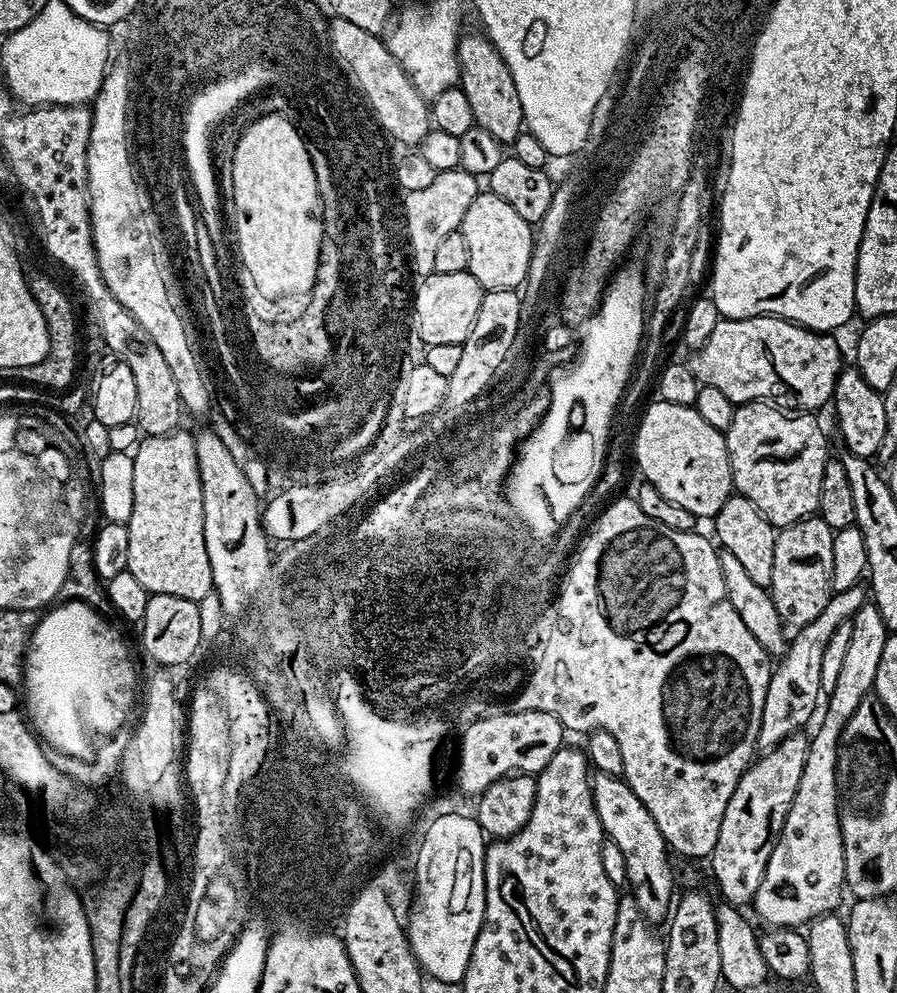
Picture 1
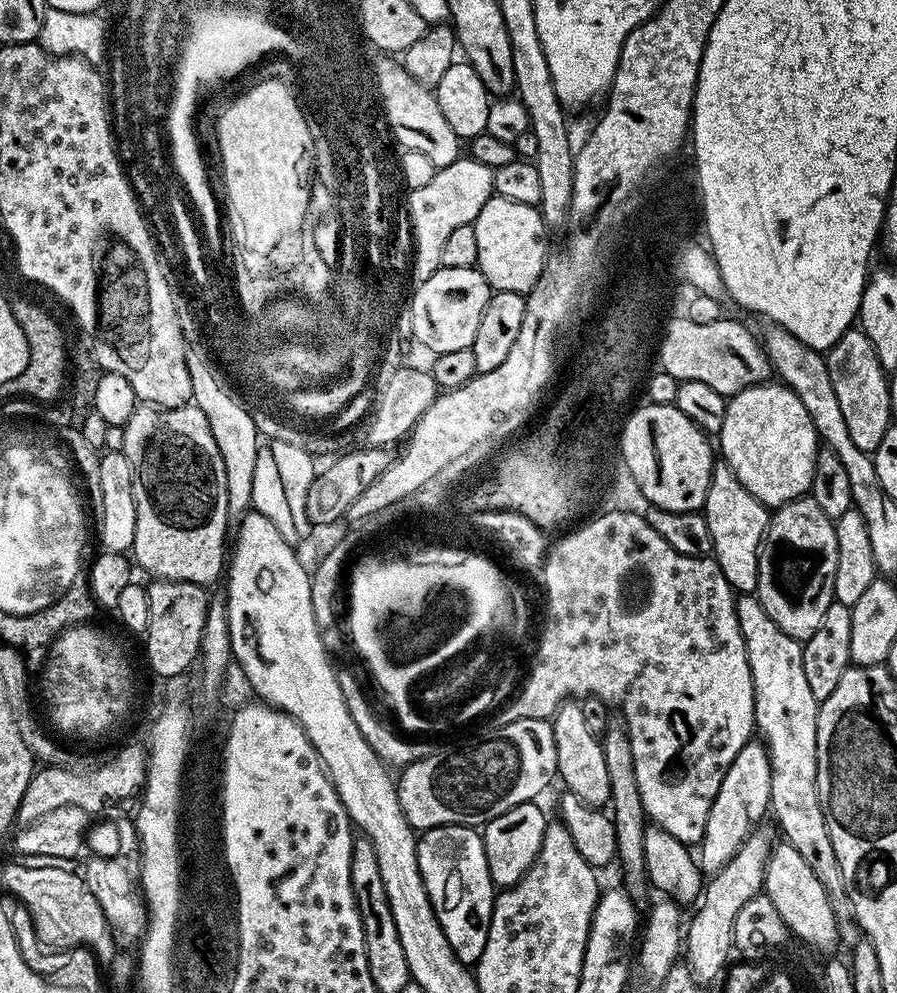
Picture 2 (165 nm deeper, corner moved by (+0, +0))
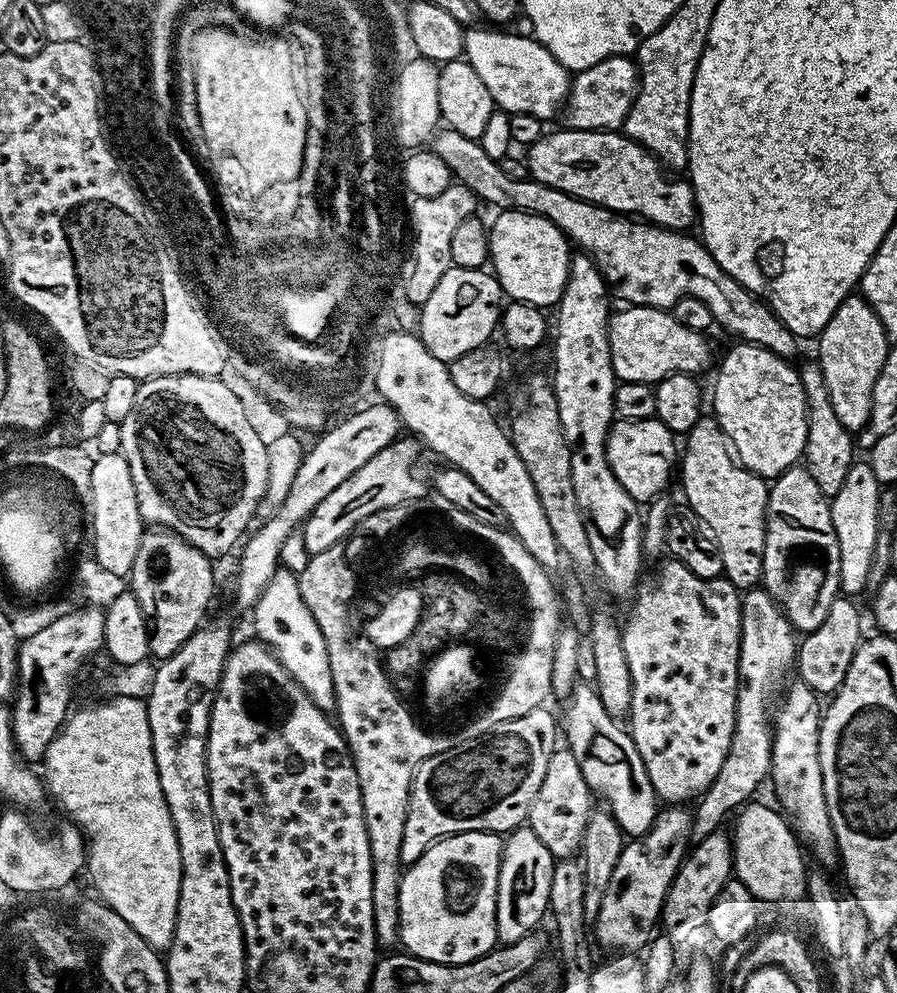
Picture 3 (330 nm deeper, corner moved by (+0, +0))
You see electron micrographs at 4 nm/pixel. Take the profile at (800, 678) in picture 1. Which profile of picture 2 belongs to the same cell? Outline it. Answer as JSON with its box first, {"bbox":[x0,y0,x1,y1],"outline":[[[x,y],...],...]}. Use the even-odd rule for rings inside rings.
{"bbox":[698,738,771,873],"outline":[[[753,738],[746,746],[742,746],[742,750],[738,750],[738,758],[730,762],[722,778],[722,786],[718,786],[714,806],[710,806],[710,818],[706,818],[706,834],[698,845],[698,863],[705,873],[721,872],[726,862],[738,854],[745,838],[763,821],[760,819],[769,815],[771,802],[768,749],[759,739]]]}

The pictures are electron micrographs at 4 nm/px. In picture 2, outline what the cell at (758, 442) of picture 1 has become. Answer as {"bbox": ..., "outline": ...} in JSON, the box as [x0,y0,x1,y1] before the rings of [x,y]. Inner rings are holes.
{"bbox":[718,384,818,509],"outline":[[[754,384],[731,397],[726,403],[726,418],[722,422],[718,440],[719,455],[720,452],[724,455],[721,456],[723,463],[736,475],[738,482],[742,482],[742,486],[746,486],[746,490],[750,490],[750,494],[754,494],[754,498],[758,498],[769,509],[781,508],[786,502],[811,493],[818,437],[810,414],[806,414],[806,406],[802,406],[802,402],[798,402],[798,394],[794,394],[784,384]]]}

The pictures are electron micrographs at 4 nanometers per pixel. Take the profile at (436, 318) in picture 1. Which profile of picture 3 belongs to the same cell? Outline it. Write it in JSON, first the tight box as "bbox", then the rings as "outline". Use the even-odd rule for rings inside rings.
{"bbox":[418,266,502,362],"outline":[[[455,266],[448,268],[442,278],[438,278],[438,286],[434,286],[434,294],[426,298],[426,302],[418,308],[418,335],[420,340],[434,354],[434,358],[451,362],[454,358],[462,358],[470,350],[489,343],[493,339],[500,322],[502,311],[502,293],[495,275],[484,268],[466,270]]]}

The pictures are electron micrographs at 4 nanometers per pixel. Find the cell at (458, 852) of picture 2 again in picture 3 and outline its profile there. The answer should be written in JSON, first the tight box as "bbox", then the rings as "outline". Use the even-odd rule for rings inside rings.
{"bbox":[400,832,504,964],"outline":[[[457,832],[430,844],[414,863],[403,869],[400,877],[400,938],[403,951],[430,962],[461,964],[474,962],[497,947],[495,926],[496,891],[500,855],[504,849],[501,837],[494,832]]]}

